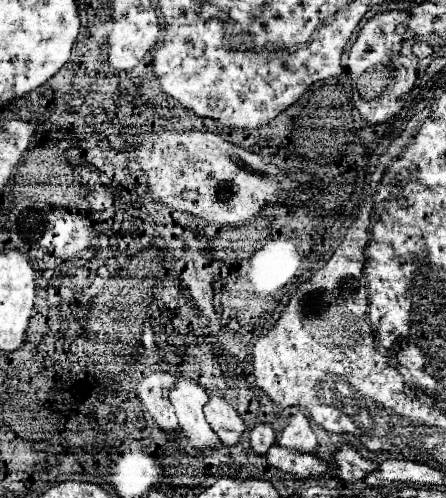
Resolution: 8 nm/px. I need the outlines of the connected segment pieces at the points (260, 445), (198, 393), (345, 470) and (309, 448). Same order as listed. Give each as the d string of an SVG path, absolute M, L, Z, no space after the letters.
M256 424L254 430L250 432L252 450L260 456L264 456L268 452L268 448L274 446L274 442L276 442L276 432L272 430L270 424Z
M176 376L176 388L170 392L170 402L180 420L180 430L192 442L194 450L220 450L222 442L206 422L202 410L208 402L208 394L200 384Z
M342 446L340 450L334 452L332 456L338 476L344 482L360 482L362 478L366 478L370 472L376 472L376 462L370 462L366 458L362 458L352 446Z
M302 412L290 416L290 424L280 434L278 444L282 448L296 450L296 452L302 452L302 454L314 454L318 450L316 436L314 436L314 432L310 428L308 418Z

